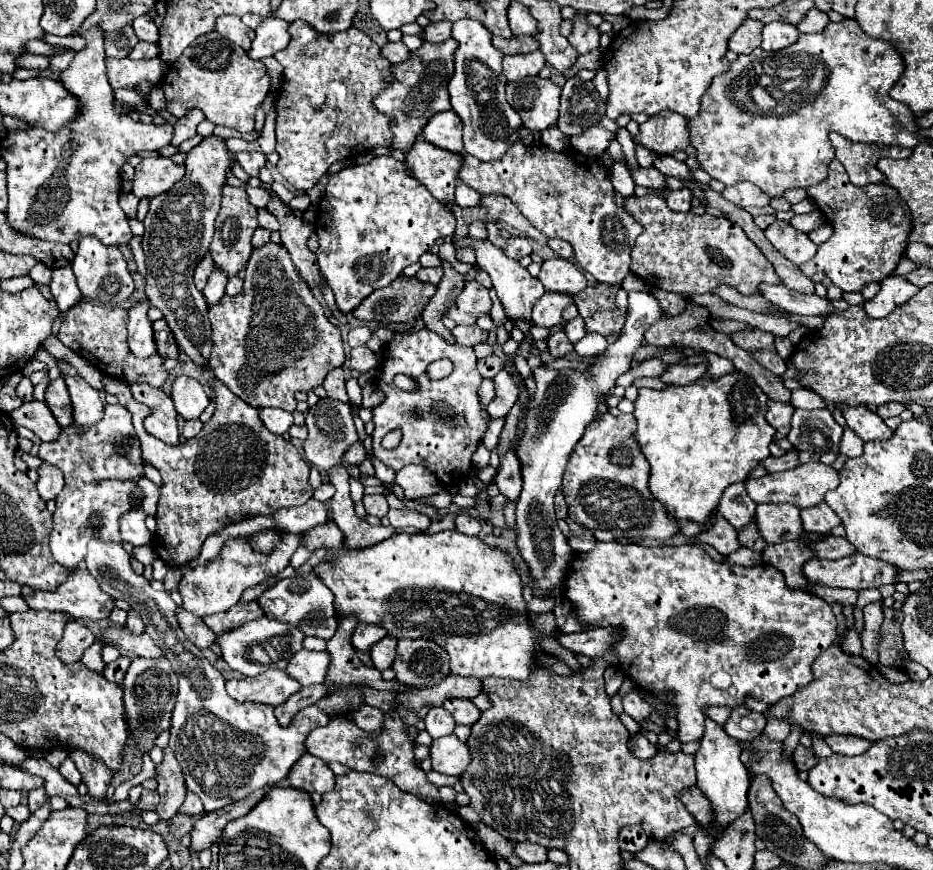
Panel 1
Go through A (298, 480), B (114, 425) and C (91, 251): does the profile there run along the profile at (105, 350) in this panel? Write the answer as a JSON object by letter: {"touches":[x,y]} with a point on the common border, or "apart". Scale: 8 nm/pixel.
{"A":{"touches":[116,379]},"B":"apart","C":{"touches":[104,304]}}

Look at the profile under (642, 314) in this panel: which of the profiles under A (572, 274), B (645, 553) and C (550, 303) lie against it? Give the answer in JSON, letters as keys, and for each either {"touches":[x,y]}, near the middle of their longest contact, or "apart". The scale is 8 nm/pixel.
{"A":"apart","B":{"touches":[568,569]},"C":"apart"}

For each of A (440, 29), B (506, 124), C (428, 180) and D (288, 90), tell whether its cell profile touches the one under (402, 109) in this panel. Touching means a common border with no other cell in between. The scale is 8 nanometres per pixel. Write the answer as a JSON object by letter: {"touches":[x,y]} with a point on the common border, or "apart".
{"A":{"touches":[437,42]},"B":{"touches":[452,73]},"C":{"touches":[412,145]},"D":{"touches":[382,112]}}

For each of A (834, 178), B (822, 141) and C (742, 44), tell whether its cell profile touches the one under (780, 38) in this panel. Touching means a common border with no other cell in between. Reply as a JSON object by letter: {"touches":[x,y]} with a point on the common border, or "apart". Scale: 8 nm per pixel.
{"A":"apart","B":{"touches":[781,48]},"C":{"touches":[761,34]}}

